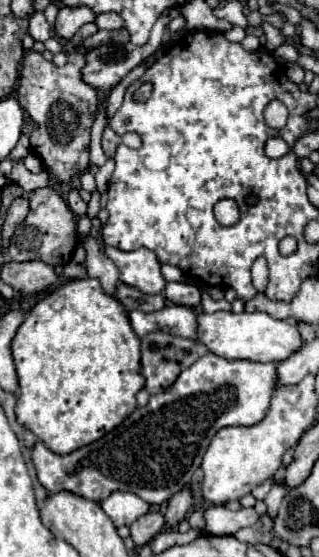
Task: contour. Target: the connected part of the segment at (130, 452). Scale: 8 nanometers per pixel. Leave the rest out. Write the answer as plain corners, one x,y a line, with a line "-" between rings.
208,352
202,358
198,358
190,368
186,368
162,396
152,396
148,406
136,408
118,428
114,428
110,434
106,434
98,442
88,444
80,450
74,450
72,454
60,456
48,450
46,444
38,440
32,448
32,462
36,468
38,480
52,494
66,490
86,500
102,502
112,492
124,490
124,492
138,494
152,506
160,506
162,502
170,500
174,492
182,490
192,480
194,472
198,472
200,468
202,456
208,450
210,440
220,428
254,426
266,416
270,408
270,398
276,386
278,386
278,374
276,374
274,362
268,362
268,364
250,362
250,360
232,362

